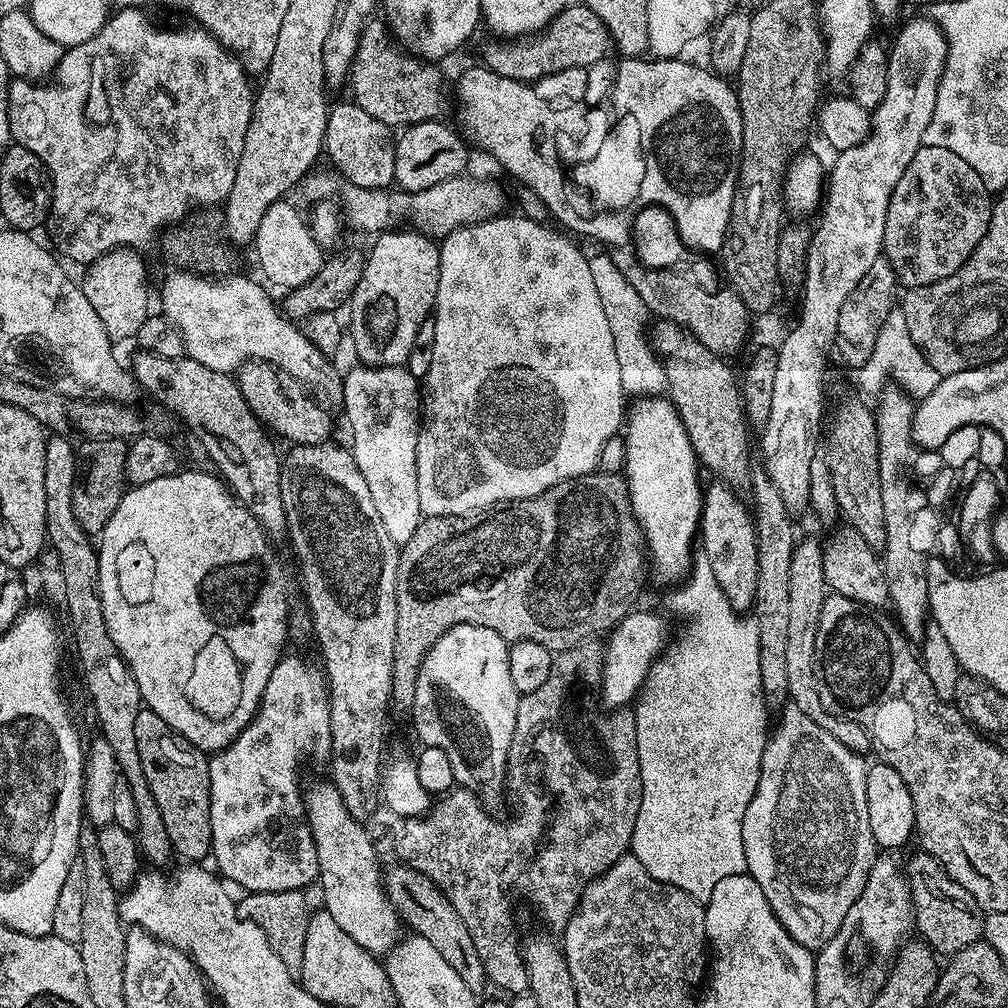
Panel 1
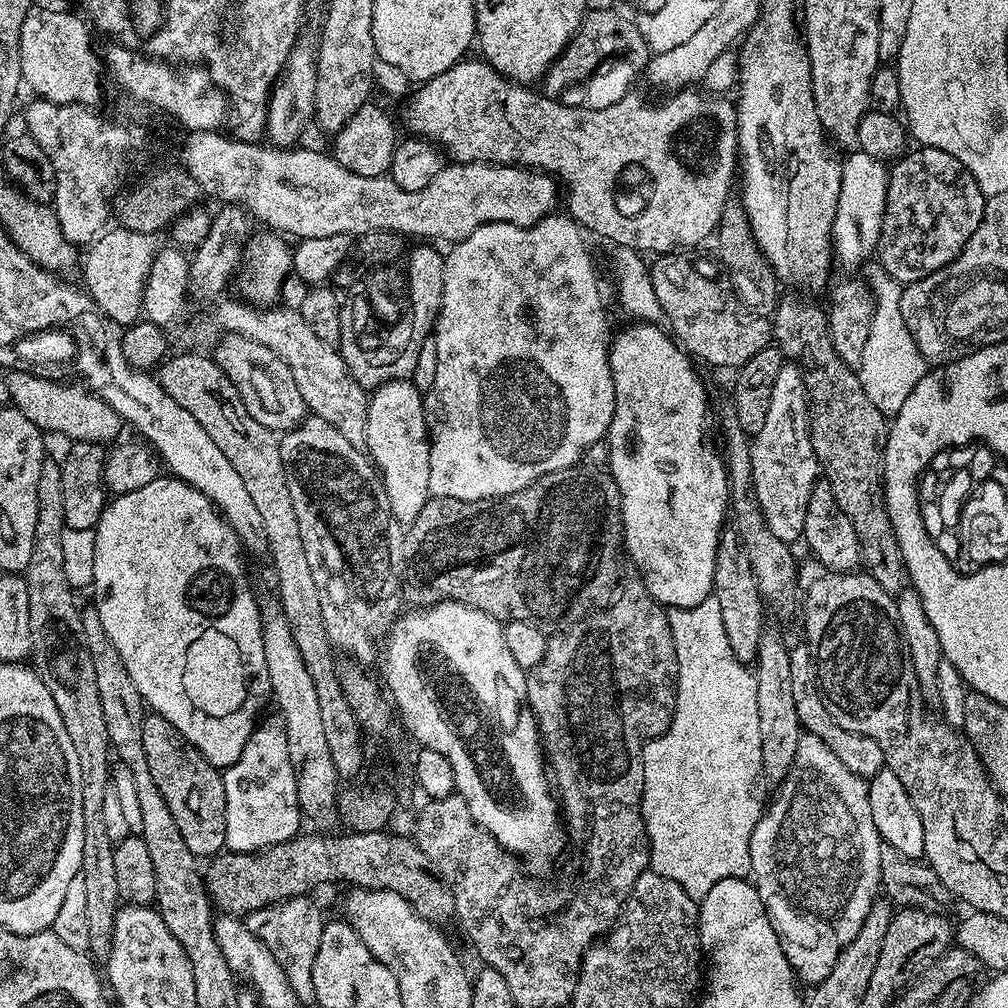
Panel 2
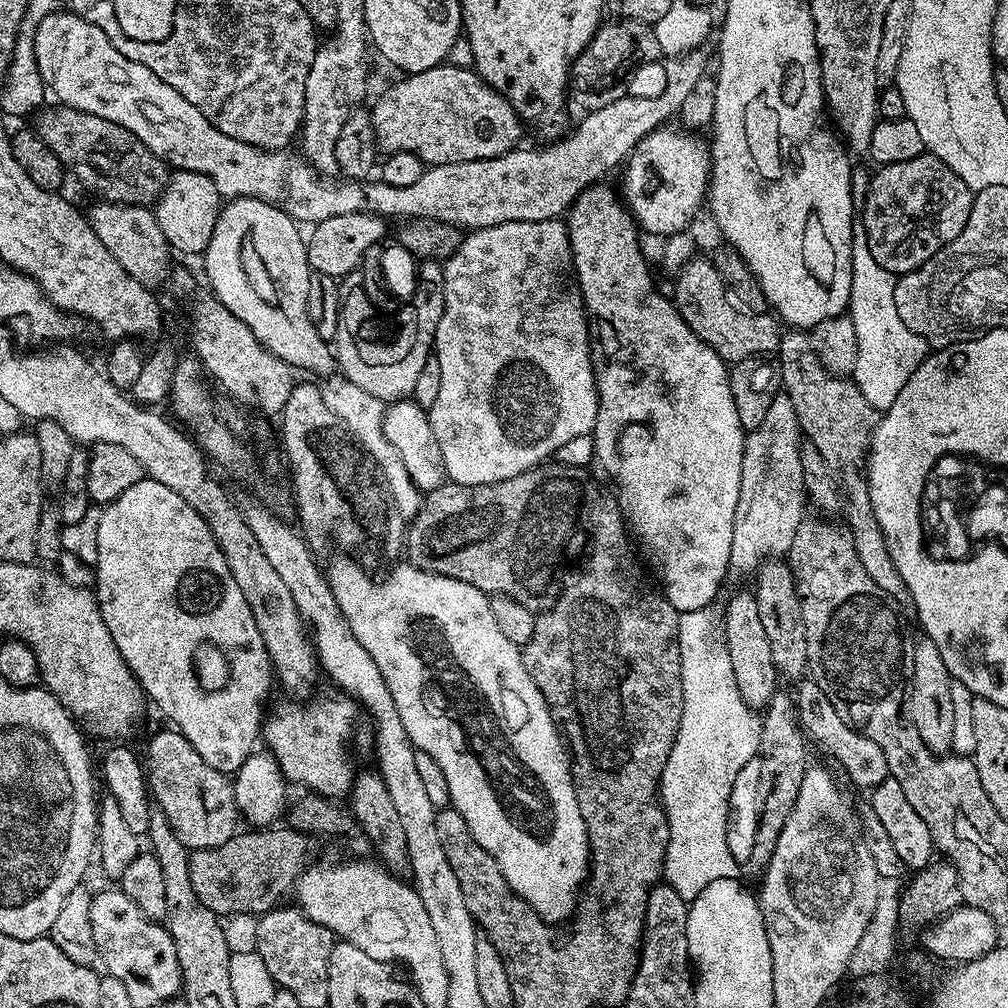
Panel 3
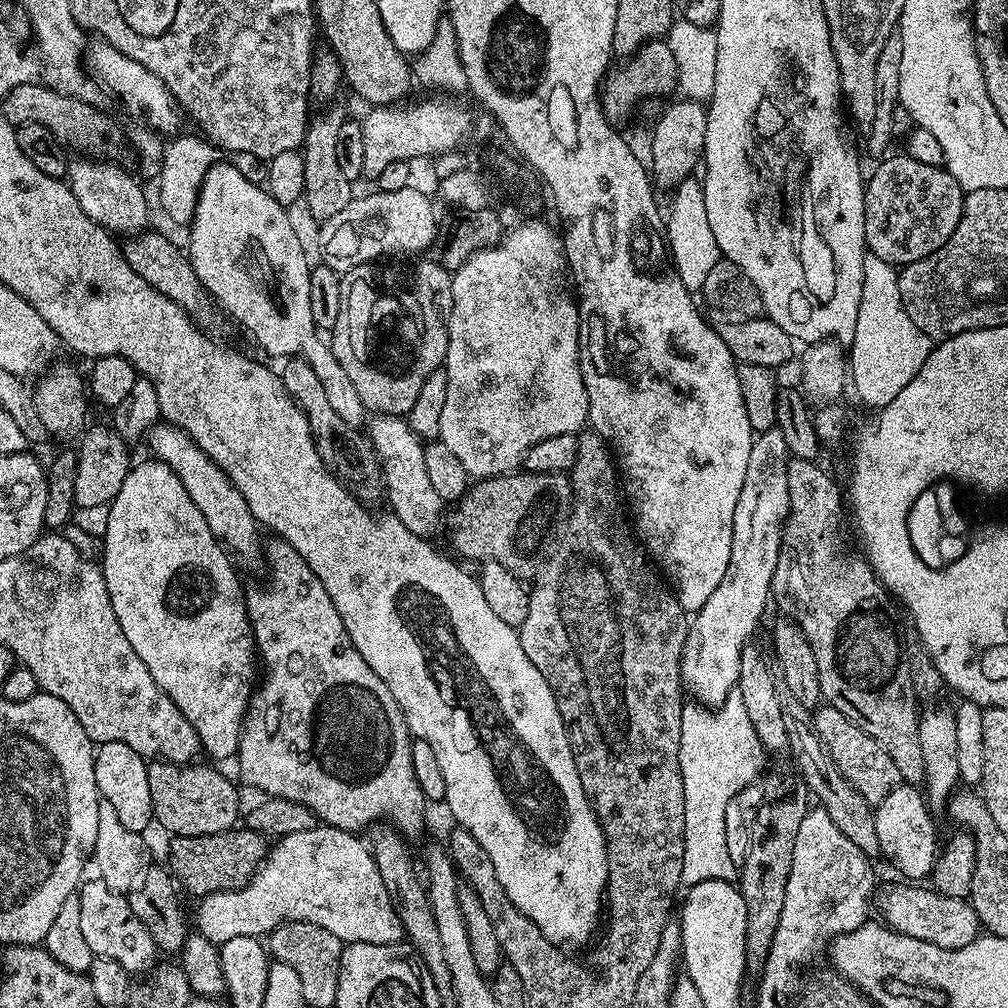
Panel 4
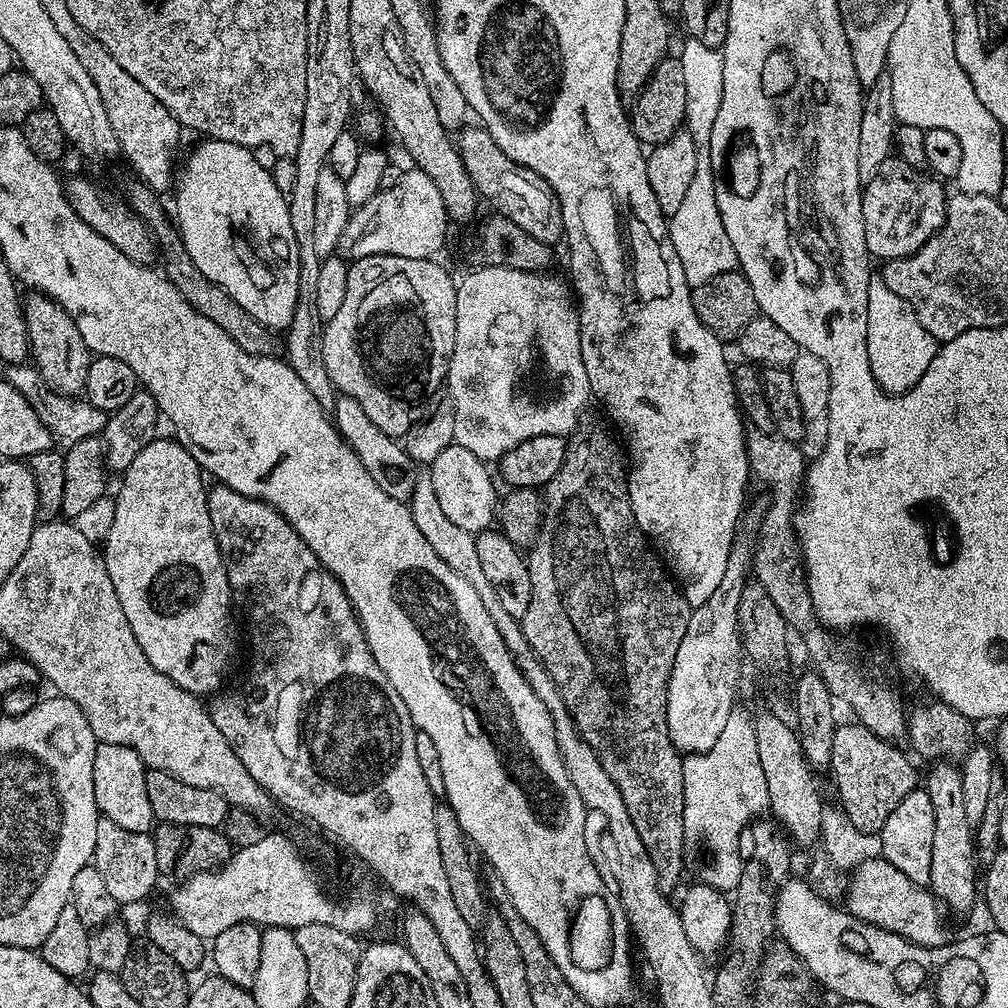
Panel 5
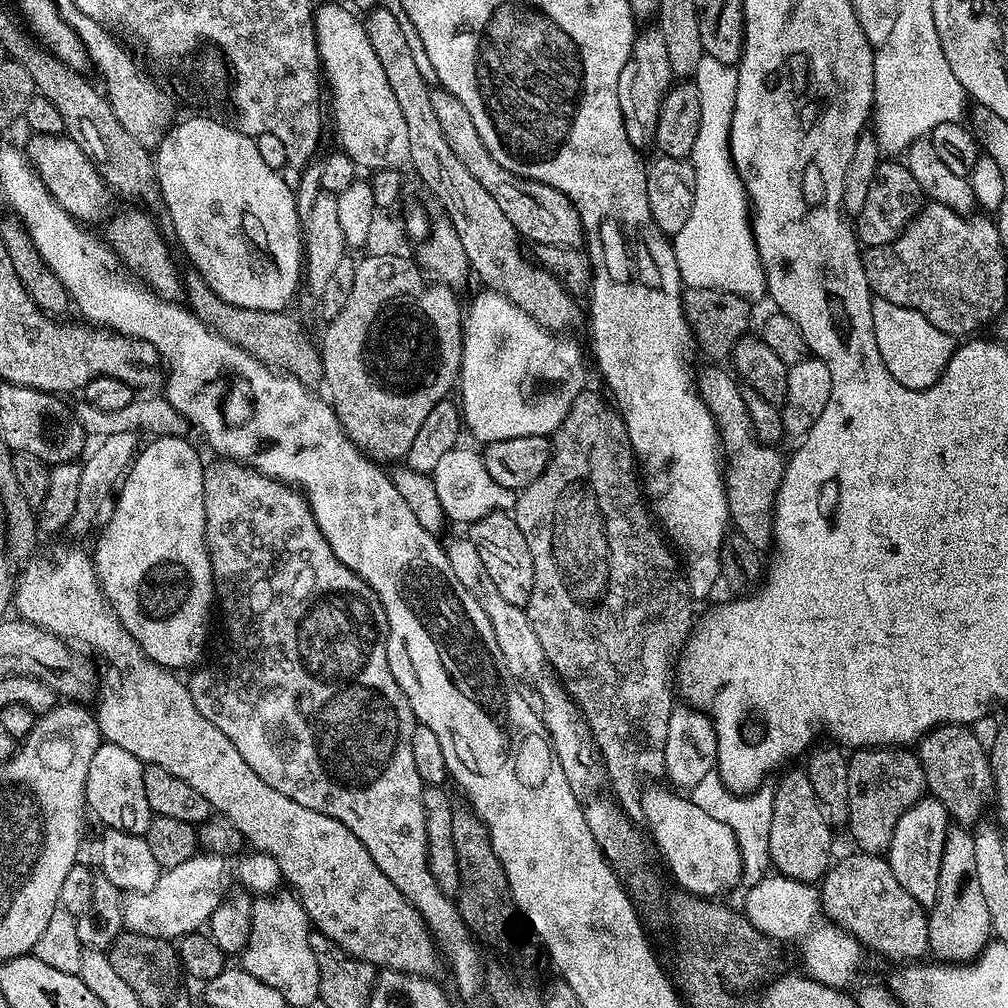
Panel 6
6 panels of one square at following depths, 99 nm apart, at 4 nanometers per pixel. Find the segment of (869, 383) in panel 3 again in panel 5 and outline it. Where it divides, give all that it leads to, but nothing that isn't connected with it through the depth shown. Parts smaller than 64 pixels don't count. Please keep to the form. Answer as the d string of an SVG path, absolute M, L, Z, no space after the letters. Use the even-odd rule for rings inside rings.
M874 278L868 283L866 294L866 348L870 358L870 370L883 392L899 394L909 392L930 370L938 351L938 342L918 322L918 314L906 302L898 298L883 278Z

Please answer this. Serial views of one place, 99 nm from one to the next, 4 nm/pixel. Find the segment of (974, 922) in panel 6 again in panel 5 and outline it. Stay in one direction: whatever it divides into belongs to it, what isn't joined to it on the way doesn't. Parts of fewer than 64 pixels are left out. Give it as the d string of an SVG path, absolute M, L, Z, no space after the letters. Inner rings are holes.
M936 762L931 765L928 772L924 787L930 794L930 802L934 807L934 833L933 849L930 852L930 882L929 891L943 905L956 912L964 912L970 909L975 900L978 900L978 872L974 864L975 860L975 843L974 843L974 826L969 822L966 815L966 806L963 805L962 780L959 767L952 762Z

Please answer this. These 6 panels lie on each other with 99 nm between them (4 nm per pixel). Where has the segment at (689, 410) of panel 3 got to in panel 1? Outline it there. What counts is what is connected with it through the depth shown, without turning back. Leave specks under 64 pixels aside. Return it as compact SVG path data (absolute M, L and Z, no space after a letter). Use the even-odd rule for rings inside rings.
M640 398L631 405L626 416L626 427L622 435L625 442L625 464L623 475L628 481L628 493L636 521L644 532L646 556L650 568L664 580L683 581L692 565L694 545L700 531L700 512L704 509L704 488L700 484L702 465L686 432L676 407L668 398Z

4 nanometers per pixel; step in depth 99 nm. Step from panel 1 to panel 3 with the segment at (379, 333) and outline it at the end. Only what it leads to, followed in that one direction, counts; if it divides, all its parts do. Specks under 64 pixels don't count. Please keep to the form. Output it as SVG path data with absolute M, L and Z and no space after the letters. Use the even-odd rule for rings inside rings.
M424 262L420 270L420 336L424 336L424 344L416 344L416 356L352 356L352 328L364 320L364 312L368 312L368 304L364 304L364 296L360 292L340 292L340 317L334 341L336 363L345 380L354 382L354 386L362 386L366 394L374 394L374 398L385 402L407 400L412 395L414 385L422 374L422 366L426 366L426 358L433 351L436 339L436 327L442 318L444 309L444 270L439 263Z

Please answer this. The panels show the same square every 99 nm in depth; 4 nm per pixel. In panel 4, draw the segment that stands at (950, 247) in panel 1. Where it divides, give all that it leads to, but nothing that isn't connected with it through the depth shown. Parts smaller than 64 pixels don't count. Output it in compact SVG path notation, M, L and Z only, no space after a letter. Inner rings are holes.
M906 154L889 155L864 186L864 243L873 256L897 266L913 264L938 251L962 218L965 191L943 166L926 166Z

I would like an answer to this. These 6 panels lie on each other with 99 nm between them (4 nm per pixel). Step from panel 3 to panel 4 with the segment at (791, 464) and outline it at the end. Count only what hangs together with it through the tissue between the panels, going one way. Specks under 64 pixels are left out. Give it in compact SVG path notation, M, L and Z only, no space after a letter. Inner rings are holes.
M779 428L766 430L753 439L746 482L742 482L742 494L738 494L738 506L734 506L730 566L726 566L726 578L718 582L706 606L691 617L680 655L683 687L687 695L701 706L724 704L734 691L744 645L752 638L764 607L769 607L772 575L782 555L780 534L790 511L790 486L786 486L789 459L786 438Z

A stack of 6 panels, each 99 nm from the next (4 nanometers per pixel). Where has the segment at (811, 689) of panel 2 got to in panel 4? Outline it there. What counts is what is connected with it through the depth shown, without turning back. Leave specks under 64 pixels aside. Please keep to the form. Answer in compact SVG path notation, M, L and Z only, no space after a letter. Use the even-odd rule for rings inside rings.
M827 702L821 703L815 709L812 725L846 782L850 782L850 786L854 786L854 790L858 790L858 794L868 804L880 804L882 798L886 798L886 794L890 794L890 790L894 790L901 783L898 766L894 766L894 758L890 758L890 754L886 754L886 750L882 750L882 746L878 746L878 742L870 738L870 734L866 734L866 730L854 726L854 722L850 722L850 718L842 714L842 710L834 710L834 706Z

